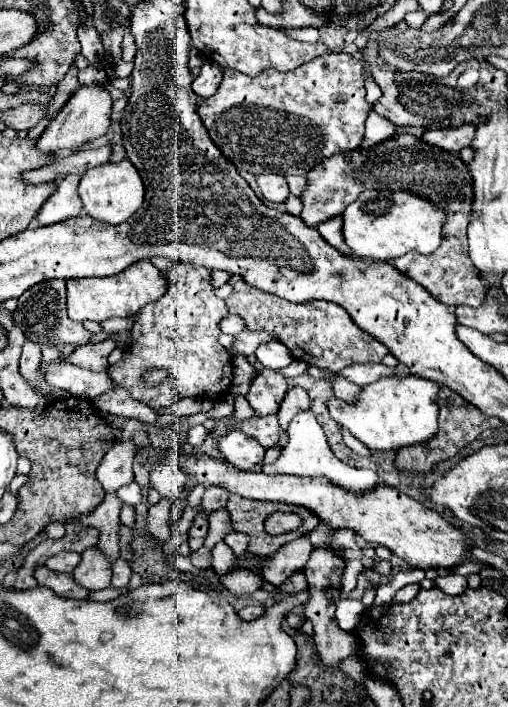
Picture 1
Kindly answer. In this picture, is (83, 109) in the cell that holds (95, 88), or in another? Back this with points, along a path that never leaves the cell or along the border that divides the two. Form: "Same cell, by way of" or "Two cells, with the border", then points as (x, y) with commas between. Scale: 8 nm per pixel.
Same cell, by way of (89, 99)

